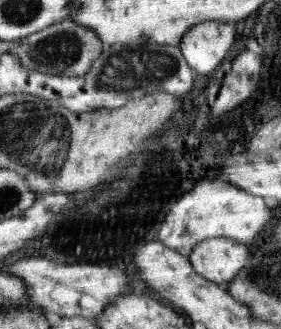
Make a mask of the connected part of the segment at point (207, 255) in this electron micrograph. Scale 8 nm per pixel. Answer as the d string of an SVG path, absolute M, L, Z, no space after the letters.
M208 238L192 248L188 259L194 272L208 281L230 282L249 259L246 244L232 238Z

